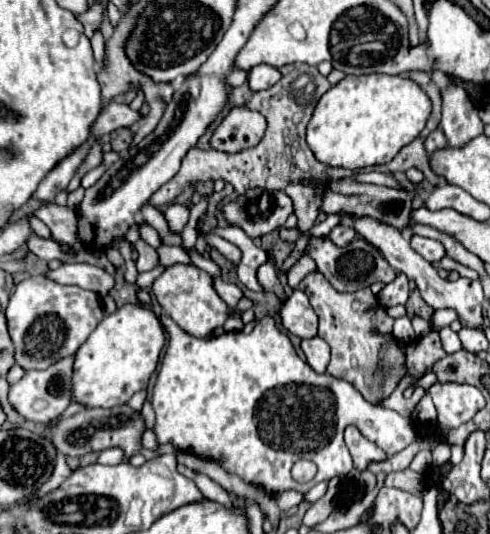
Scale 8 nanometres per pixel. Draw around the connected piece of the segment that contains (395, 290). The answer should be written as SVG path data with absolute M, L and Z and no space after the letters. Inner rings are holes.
M397 274L397 278L389 284L385 284L385 288L377 294L377 304L381 308L389 308L389 306L395 306L395 304L405 304L407 294L409 294L407 276Z

